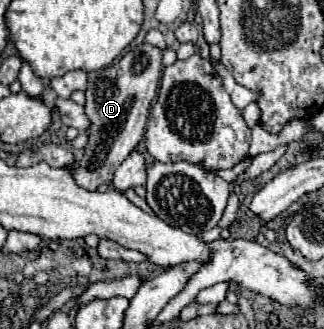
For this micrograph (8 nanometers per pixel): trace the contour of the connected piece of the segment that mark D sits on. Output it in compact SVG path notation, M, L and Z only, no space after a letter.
M140 44L136 50L130 48L120 60L106 66L96 80L86 88L86 114L92 122L88 130L88 146L84 150L80 166L70 170L74 182L84 190L96 190L100 184L112 184L114 170L136 150L146 132L146 122L150 114L150 104L156 98L158 84L162 76L162 50Z

